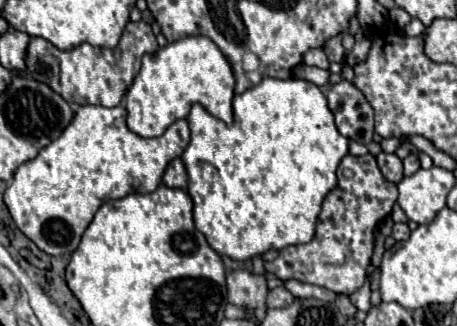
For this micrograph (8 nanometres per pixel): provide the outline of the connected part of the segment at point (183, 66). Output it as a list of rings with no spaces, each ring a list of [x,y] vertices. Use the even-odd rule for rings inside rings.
[[[188,36],[184,40],[166,44],[158,52],[146,54],[142,58],[142,68],[136,74],[132,86],[124,94],[124,108],[128,112],[126,122],[128,122],[128,128],[136,132],[138,136],[144,136],[144,138],[162,136],[170,124],[188,116],[192,104],[202,104],[212,116],[220,118],[226,124],[232,124],[232,116],[234,116],[232,98],[234,98],[234,74],[228,60],[224,60],[224,54],[206,36]]]

